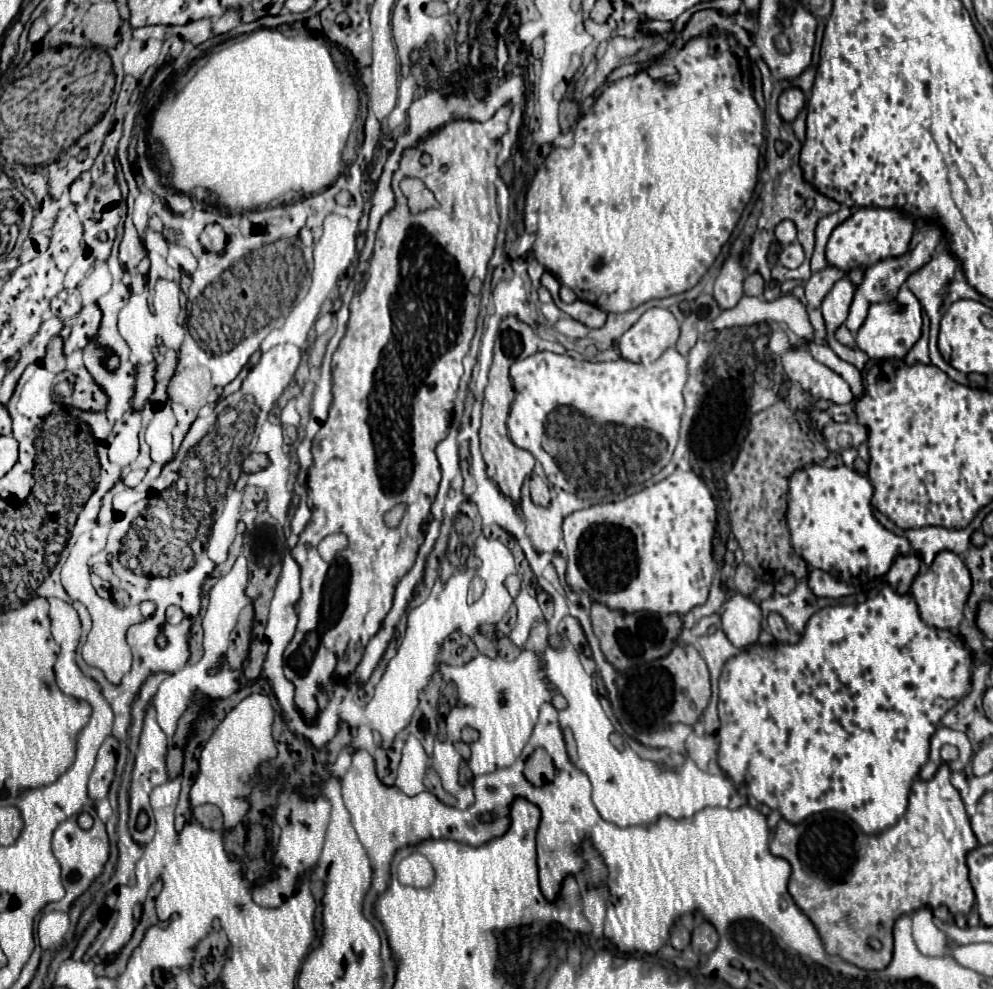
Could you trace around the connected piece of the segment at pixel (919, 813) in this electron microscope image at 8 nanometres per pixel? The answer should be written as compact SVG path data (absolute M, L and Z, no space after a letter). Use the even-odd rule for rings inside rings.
M941 764L941 768L937 770L937 774L931 778L931 780L915 780L913 786L911 786L911 794L909 794L909 806L907 806L907 812L905 816L891 828L887 828L885 832L879 832L879 834L865 834L861 832L861 828L849 820L845 814L841 812L819 812L819 814L813 814L809 816L807 820L799 822L799 824L791 824L787 820L779 820L777 824L777 830L773 834L773 840L769 844L771 852L775 856L781 856L785 858L789 864L791 864L791 878L789 878L789 884L787 884L787 890L791 894L791 898L795 900L795 904L801 908L801 912L813 922L821 942L823 942L823 948L827 954L831 956L839 956L843 958L845 962L851 962L863 970L883 970L889 962L891 962L891 954L893 954L893 922L903 916L903 914L913 914L915 910L923 908L923 906L929 906L929 908L935 908L939 904L945 904L951 914L963 914L967 916L973 902L975 902L975 894L973 894L973 888L971 888L971 882L969 882L969 868L967 868L967 852L971 852L973 848L977 848L977 840L975 840L975 834L971 830L971 824L969 824L969 816L965 812L965 806L963 806L963 800L957 792L957 788L949 782L949 776L951 776L951 770L947 764ZM871 938L877 938L881 942L881 950L875 950L871 948Z

